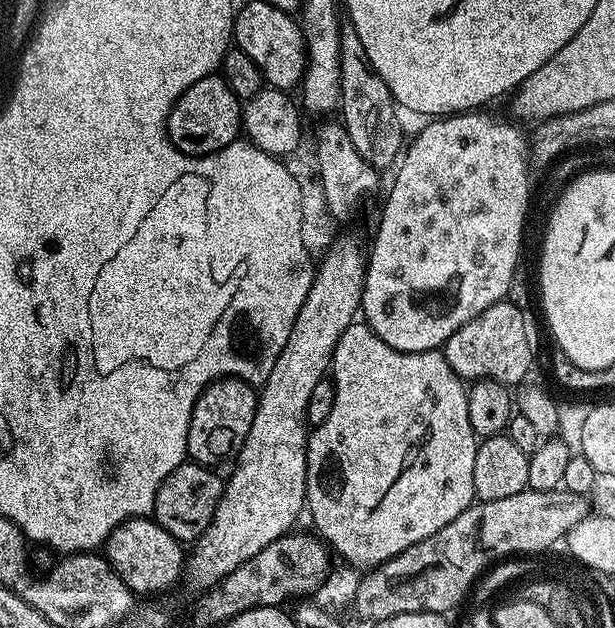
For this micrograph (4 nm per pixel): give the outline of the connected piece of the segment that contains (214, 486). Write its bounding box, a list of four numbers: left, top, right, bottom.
[154,462,225,544]

